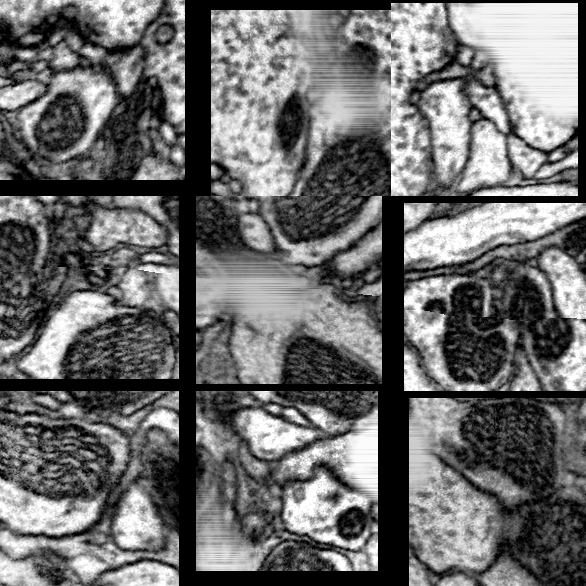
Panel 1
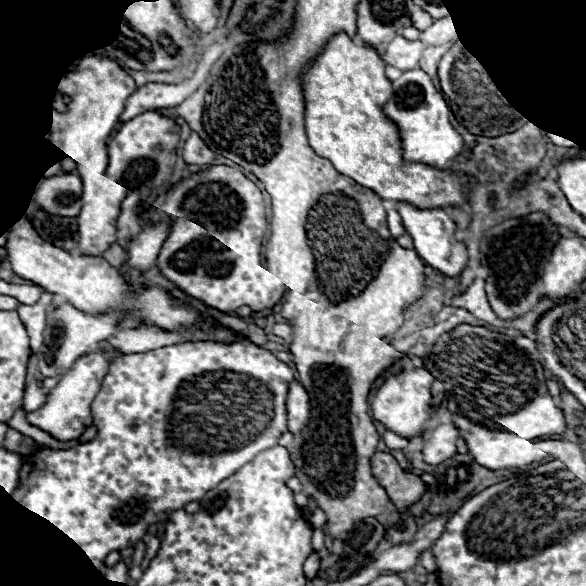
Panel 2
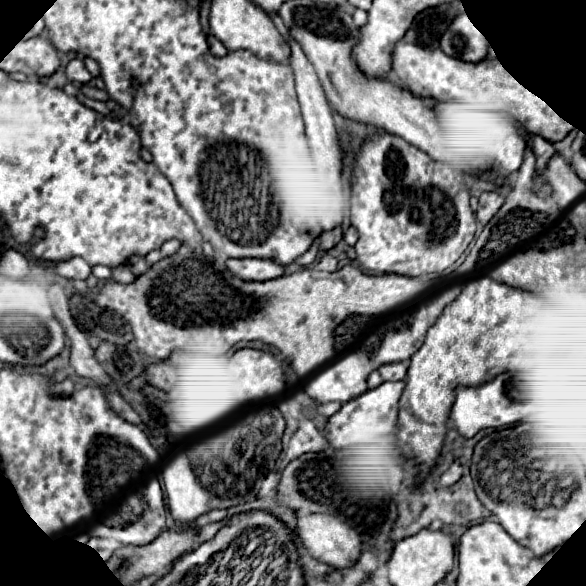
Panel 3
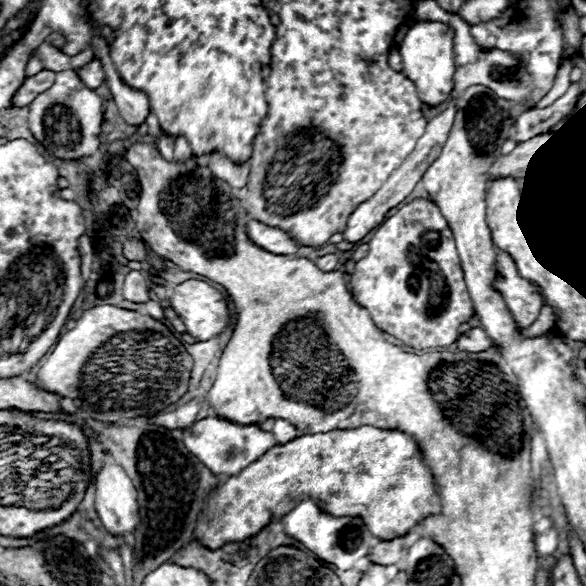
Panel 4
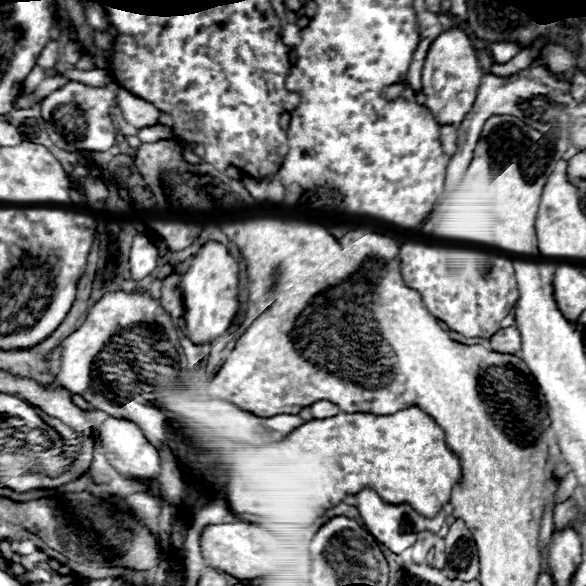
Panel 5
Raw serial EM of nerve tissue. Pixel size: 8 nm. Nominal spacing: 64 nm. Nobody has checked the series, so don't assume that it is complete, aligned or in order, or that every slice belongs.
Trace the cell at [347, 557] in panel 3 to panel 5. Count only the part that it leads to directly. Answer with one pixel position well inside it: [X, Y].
[128, 451]

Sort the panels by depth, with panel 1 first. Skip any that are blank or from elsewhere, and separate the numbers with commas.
1, 2, 3, 4, 5

